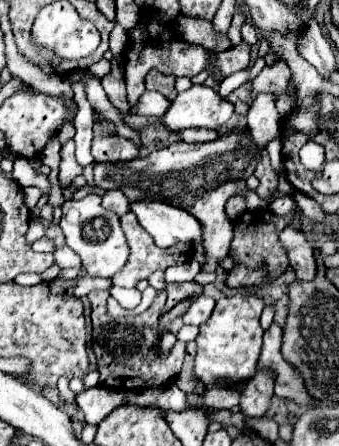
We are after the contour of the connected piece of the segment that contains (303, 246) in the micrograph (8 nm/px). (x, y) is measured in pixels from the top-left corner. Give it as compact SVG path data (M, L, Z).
M287 226L279 232L279 242L285 248L287 256L289 256L289 264L295 270L297 278L301 280L309 280L315 276L315 258L313 258L313 250L307 244L305 232L297 230L293 226Z

